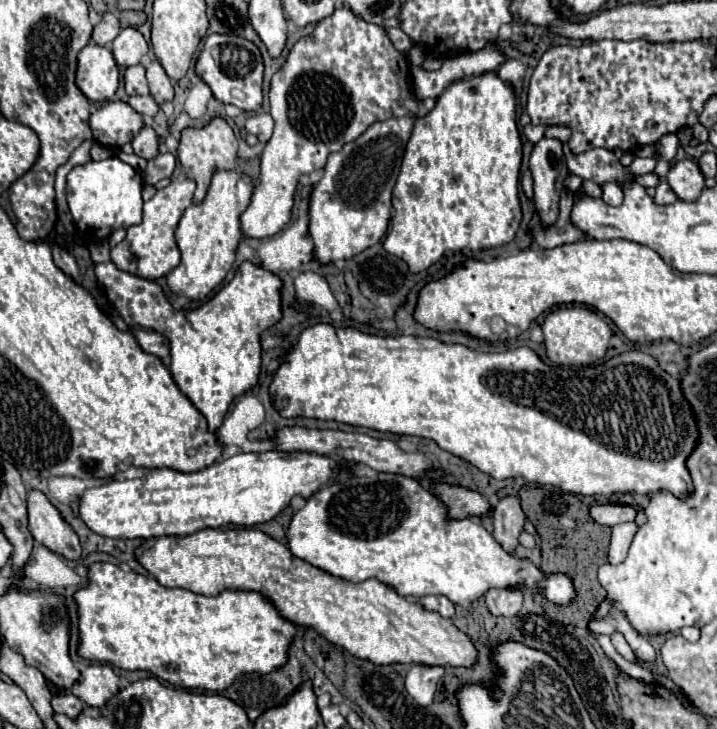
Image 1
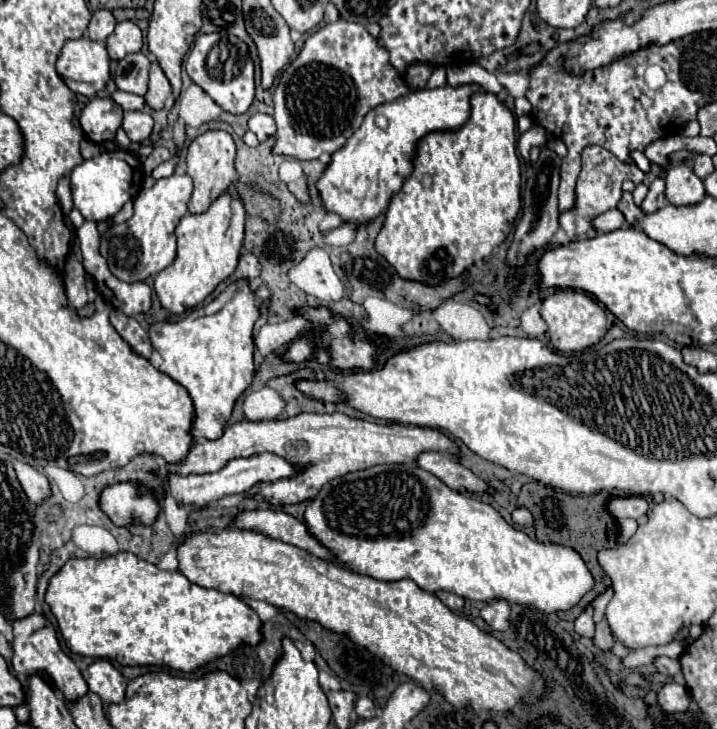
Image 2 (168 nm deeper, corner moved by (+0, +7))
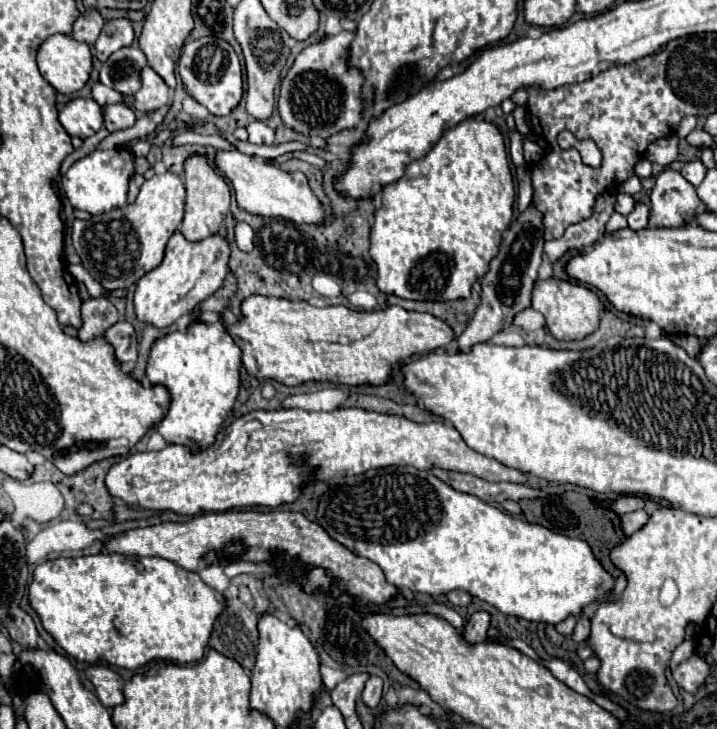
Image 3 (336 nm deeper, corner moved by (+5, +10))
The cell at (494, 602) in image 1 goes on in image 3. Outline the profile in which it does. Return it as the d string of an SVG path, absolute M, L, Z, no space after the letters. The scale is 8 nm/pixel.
M479 610L475 614L471 614L471 618L467 620L467 626L463 630L463 636L475 644L475 642L483 642L487 640L487 630L491 628L491 614L485 610Z

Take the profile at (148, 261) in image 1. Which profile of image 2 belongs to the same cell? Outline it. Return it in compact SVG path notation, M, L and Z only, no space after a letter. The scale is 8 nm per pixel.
M170 175L166 179L158 179L154 187L140 191L134 199L134 215L118 225L110 225L110 229L106 233L100 235L100 255L106 259L110 271L114 277L118 277L124 283L136 283L136 281L146 281L150 277L154 277L156 273L160 273L162 269L166 269L174 257L176 257L176 237L174 237L174 229L178 225L178 221L188 213L188 201L192 195L192 179L188 175Z

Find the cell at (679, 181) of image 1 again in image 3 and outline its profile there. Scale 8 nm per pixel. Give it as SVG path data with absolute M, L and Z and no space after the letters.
M665 170L657 176L651 190L651 214L649 224L677 228L693 222L699 208L695 186L687 182L681 172Z

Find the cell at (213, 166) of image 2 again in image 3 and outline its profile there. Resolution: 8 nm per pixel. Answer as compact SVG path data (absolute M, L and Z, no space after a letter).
M191 154L185 160L185 186L187 186L187 202L185 202L185 216L181 222L181 232L187 240L203 240L221 230L223 216L229 210L231 190L227 180L217 172L217 168L209 162L207 154Z

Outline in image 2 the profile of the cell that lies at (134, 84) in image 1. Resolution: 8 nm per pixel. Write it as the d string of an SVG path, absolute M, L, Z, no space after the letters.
M132 53L118 61L114 71L114 83L120 91L144 95L148 89L150 59L144 53Z

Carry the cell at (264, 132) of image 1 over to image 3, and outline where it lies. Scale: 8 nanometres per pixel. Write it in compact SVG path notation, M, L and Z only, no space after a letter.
M253 120L247 124L247 132L249 132L249 142L251 144L267 144L271 146L273 144L273 128L269 128L265 122L261 120Z

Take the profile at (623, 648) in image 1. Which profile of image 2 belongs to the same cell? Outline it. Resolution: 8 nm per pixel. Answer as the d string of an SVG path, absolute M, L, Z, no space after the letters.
M602 619L600 623L596 623L596 633L594 633L594 647L608 651L614 645L614 637L610 637L610 627L606 625L606 619Z

